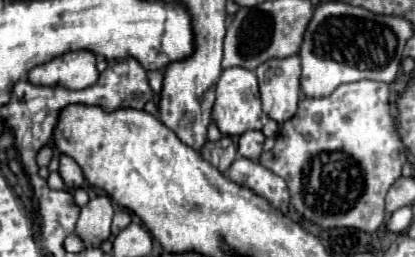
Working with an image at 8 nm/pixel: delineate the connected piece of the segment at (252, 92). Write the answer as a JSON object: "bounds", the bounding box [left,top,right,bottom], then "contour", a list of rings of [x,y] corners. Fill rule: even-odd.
{"bounds":[213,67,267,137],"contour":[[[231,67],[221,73],[221,77],[217,81],[217,89],[215,89],[213,121],[217,123],[221,133],[231,135],[231,137],[239,137],[245,131],[261,129],[265,125],[267,115],[261,111],[261,99],[259,99],[255,71],[249,71],[243,67]]]}

